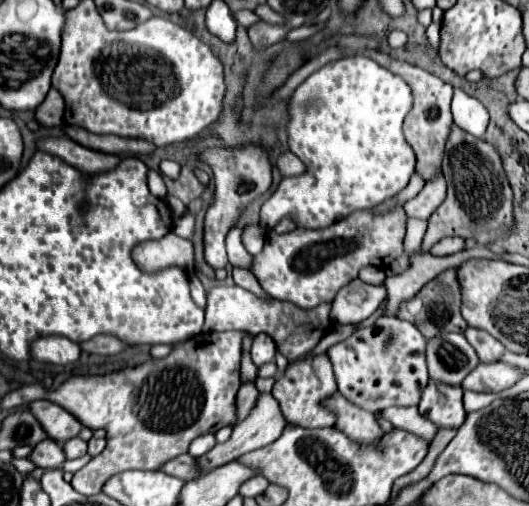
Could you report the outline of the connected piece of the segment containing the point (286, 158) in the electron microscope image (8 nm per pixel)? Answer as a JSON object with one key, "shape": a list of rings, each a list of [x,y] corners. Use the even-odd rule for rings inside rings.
{"shape":[[[283,152],[277,158],[277,168],[279,168],[281,176],[297,176],[297,174],[305,172],[303,162],[295,154],[291,154],[291,152]]]}

